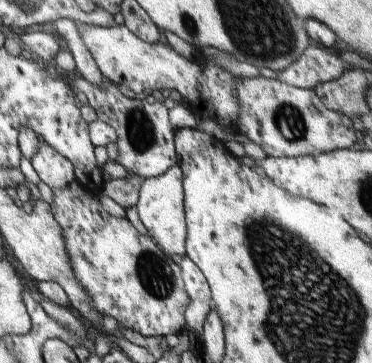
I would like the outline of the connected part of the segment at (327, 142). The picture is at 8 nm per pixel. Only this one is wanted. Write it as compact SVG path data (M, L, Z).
M240 78L236 85L239 102L239 117L236 132L244 133L254 144L261 146L268 157L303 157L319 155L336 149L352 149L356 140L356 131L352 119L338 111L331 111L323 105L315 89L305 89L286 84L278 79Z

